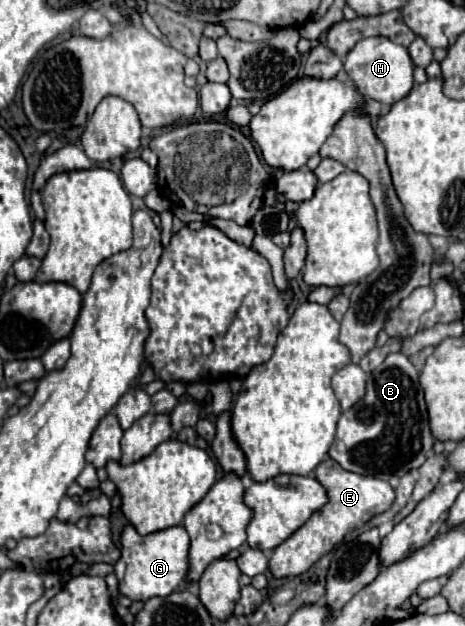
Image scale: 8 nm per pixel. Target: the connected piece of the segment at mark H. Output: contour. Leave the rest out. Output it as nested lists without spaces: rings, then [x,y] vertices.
[[[363,38],[355,44],[355,48],[345,56],[343,68],[347,76],[353,80],[355,88],[361,92],[361,96],[377,100],[381,104],[395,104],[397,100],[405,98],[409,90],[413,88],[413,62],[405,46],[395,44],[387,38]]]

